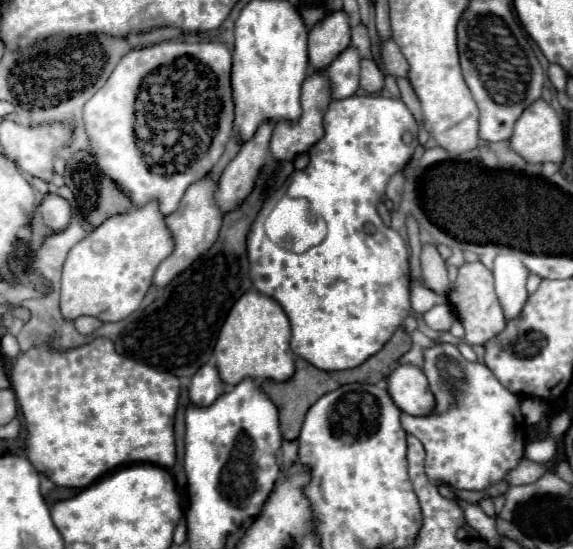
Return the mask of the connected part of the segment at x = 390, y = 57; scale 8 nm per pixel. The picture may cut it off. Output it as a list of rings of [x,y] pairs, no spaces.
[[[386,40],[382,44],[382,58],[384,58],[384,74],[394,74],[394,76],[402,76],[402,78],[408,76],[408,62],[400,54],[394,40]]]

